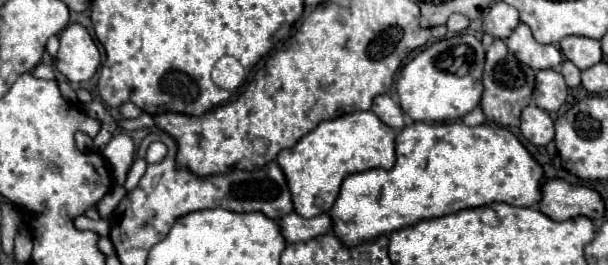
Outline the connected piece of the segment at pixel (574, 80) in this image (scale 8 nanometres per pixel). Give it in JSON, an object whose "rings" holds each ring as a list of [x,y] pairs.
{"rings":[[[564,61],[560,73],[564,75],[568,87],[578,87],[580,85],[580,69],[572,61]]]}

